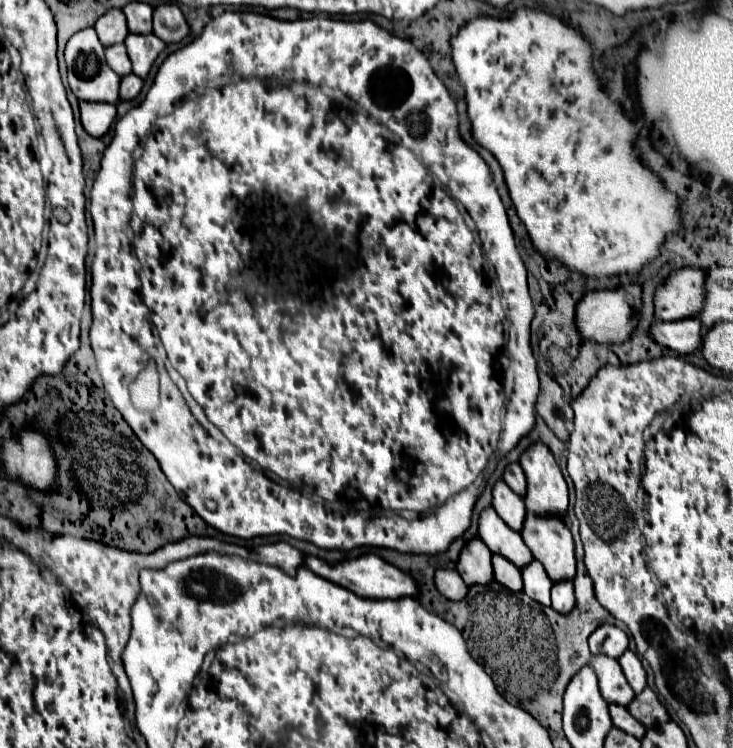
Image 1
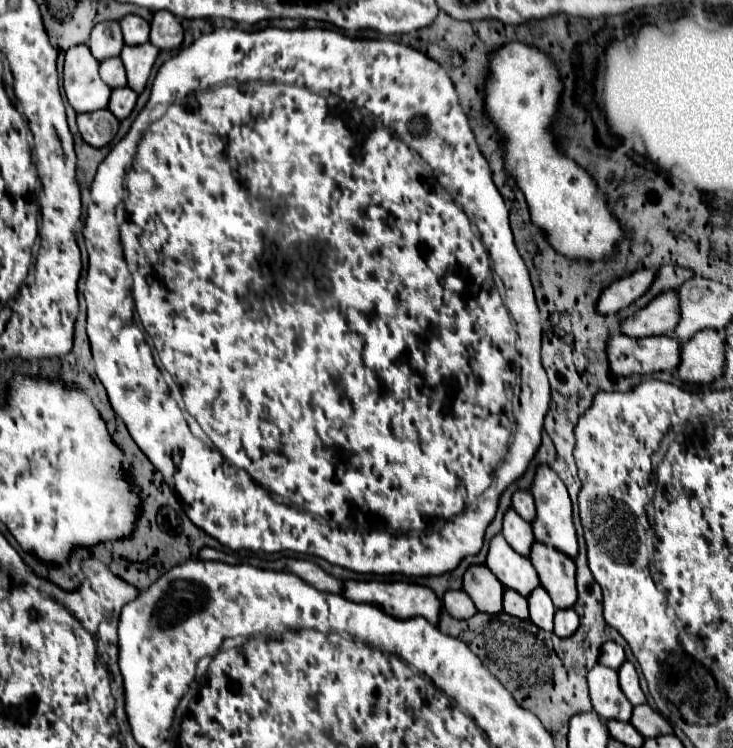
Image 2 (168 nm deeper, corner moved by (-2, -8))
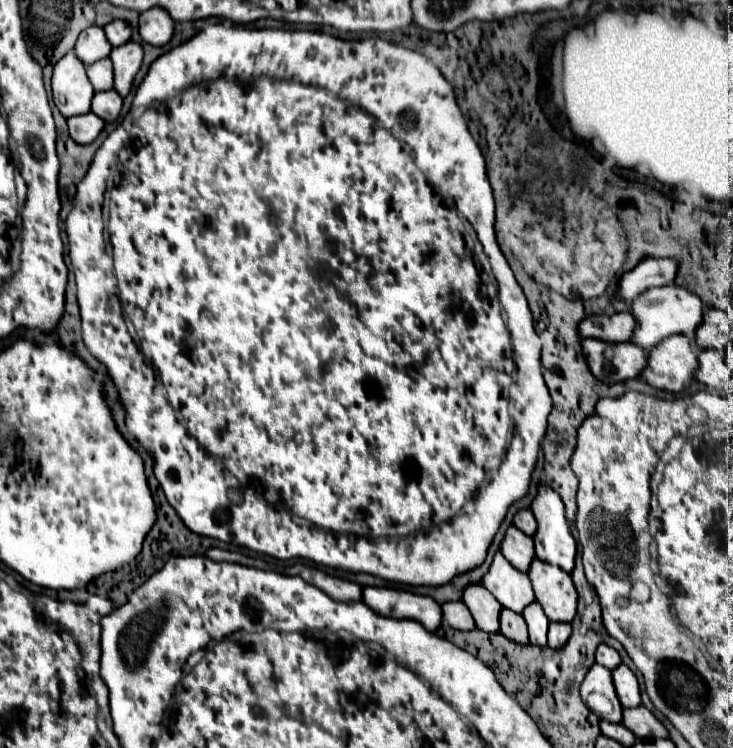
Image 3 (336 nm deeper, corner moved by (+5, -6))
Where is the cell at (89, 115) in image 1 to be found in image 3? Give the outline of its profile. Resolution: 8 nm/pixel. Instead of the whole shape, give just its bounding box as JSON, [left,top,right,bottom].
[68,112,104,144]

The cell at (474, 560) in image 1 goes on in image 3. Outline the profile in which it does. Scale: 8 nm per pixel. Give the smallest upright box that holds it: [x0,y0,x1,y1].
[462,584,502,634]

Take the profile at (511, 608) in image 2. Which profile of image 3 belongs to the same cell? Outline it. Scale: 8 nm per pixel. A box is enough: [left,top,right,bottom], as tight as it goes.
[500,608,528,644]

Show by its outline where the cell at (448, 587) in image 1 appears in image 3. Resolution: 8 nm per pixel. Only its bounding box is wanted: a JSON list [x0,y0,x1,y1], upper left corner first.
[442,602,476,632]

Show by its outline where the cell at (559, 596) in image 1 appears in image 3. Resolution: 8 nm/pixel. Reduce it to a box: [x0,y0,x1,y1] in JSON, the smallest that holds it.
[548,624,570,650]

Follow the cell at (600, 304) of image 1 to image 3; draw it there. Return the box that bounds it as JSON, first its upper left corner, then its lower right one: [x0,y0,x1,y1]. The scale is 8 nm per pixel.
[618,258,678,300]

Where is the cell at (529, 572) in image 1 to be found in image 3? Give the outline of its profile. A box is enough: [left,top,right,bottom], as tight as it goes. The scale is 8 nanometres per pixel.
[522,602,548,646]

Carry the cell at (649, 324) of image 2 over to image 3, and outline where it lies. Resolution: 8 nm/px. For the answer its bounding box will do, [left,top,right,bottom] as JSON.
[578,312,634,344]

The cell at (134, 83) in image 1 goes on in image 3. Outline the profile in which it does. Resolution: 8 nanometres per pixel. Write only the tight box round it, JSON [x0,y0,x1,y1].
[92,90,122,122]

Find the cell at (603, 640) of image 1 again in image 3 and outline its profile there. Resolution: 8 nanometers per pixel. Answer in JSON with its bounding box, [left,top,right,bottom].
[596,644,620,670]

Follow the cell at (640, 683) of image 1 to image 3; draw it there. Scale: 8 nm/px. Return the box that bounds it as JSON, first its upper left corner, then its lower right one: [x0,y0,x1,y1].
[612,664,640,708]

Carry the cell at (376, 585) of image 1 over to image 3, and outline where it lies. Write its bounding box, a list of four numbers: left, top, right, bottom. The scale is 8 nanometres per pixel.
[364,588,442,632]

